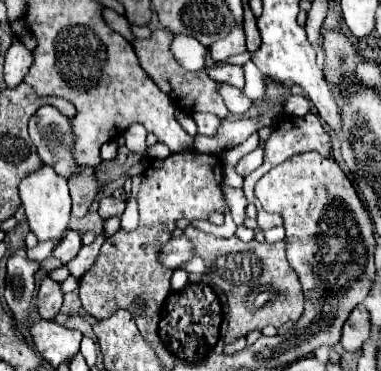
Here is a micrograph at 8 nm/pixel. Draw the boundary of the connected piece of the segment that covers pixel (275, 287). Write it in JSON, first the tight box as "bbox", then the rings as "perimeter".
{"bbox":[183,226,303,342],"perimeter":[[[193,226],[183,230],[195,248],[195,256],[205,260],[205,276],[217,286],[229,302],[229,326],[225,334],[225,342],[233,342],[235,338],[247,336],[251,330],[263,330],[265,326],[281,328],[285,322],[297,322],[303,314],[303,290],[297,274],[287,264],[285,258],[285,242],[277,244],[259,244],[255,240],[241,242],[237,236],[231,238],[215,238],[207,232],[201,232]]]}

